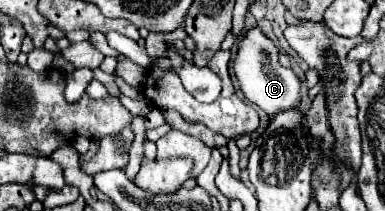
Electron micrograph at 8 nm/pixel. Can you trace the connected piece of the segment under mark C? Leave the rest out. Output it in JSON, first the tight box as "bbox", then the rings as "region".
{"bbox":[234,26,300,116],"region":[[[258,26],[248,30],[246,36],[240,40],[238,54],[234,60],[234,74],[240,82],[246,100],[258,104],[268,116],[276,116],[282,110],[296,108],[300,80],[292,70],[282,68],[278,64],[278,48],[272,44],[270,38],[264,36],[264,32]]]}

